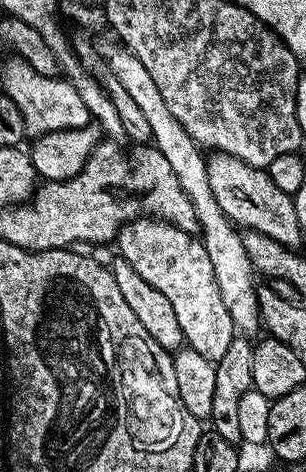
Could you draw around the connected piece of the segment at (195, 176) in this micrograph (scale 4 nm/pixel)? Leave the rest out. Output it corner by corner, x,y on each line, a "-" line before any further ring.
112,40
100,42
100,60
105,61
110,72
119,79
120,83
123,83
128,94
135,99
140,110
144,112
144,118
151,123
152,142
155,144
155,148
165,156
167,163
171,163
182,191
189,196
195,207
197,224
203,234
207,255
210,256
211,263
215,267
219,295
223,299
223,303
227,303
227,311
233,320
234,330
245,335
261,333
263,322
261,308
257,302
259,285
258,282
253,282
253,277
255,278
253,260
247,255
245,239
239,232
238,226
234,225
227,215
223,215
223,207
219,207
219,203
215,203
215,195
211,195
211,183
207,179
207,167
205,166
206,154
200,145
193,142
191,135
187,135
187,131
183,131
179,119
175,119
175,115
171,115
171,110
163,101
163,95
159,95
159,87
155,87
155,79
151,79
147,67
143,67
143,63
139,63
137,56
127,46
122,45
120,40

